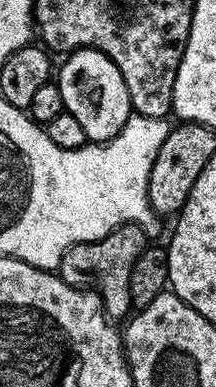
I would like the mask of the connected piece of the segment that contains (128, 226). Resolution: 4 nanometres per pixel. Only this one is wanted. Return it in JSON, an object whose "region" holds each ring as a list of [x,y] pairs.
{"region":[[[124,223],[107,237],[90,243],[80,243],[67,249],[67,253],[63,253],[61,258],[59,274],[61,279],[70,283],[72,287],[81,287],[84,291],[95,292],[103,301],[105,314],[110,320],[118,321],[117,319],[121,318],[124,320],[133,307],[131,269],[137,258],[145,251],[146,246],[147,236],[144,229],[138,227],[136,223]]]}

